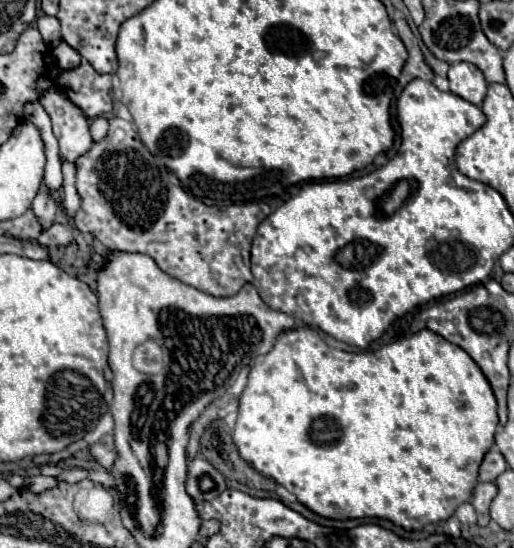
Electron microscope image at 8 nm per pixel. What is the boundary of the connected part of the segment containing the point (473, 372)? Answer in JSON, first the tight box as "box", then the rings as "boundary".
{"box":[232,327,498,531],"boundary":[[[310,327],[290,329],[278,335],[272,351],[268,351],[260,363],[256,363],[248,375],[248,383],[240,395],[240,411],[234,427],[232,441],[238,447],[240,455],[258,471],[272,477],[276,483],[284,485],[296,499],[306,505],[310,511],[328,519],[362,519],[362,517],[380,517],[390,519],[394,525],[400,525],[408,531],[418,531],[434,521],[446,521],[454,515],[460,503],[470,501],[474,485],[478,481],[478,469],[494,443],[494,433],[498,427],[496,399],[488,379],[482,375],[482,369],[462,351],[462,347],[434,335],[430,329],[422,329],[416,335],[403,336],[374,351],[346,353],[342,349],[330,347],[324,339]]]}

